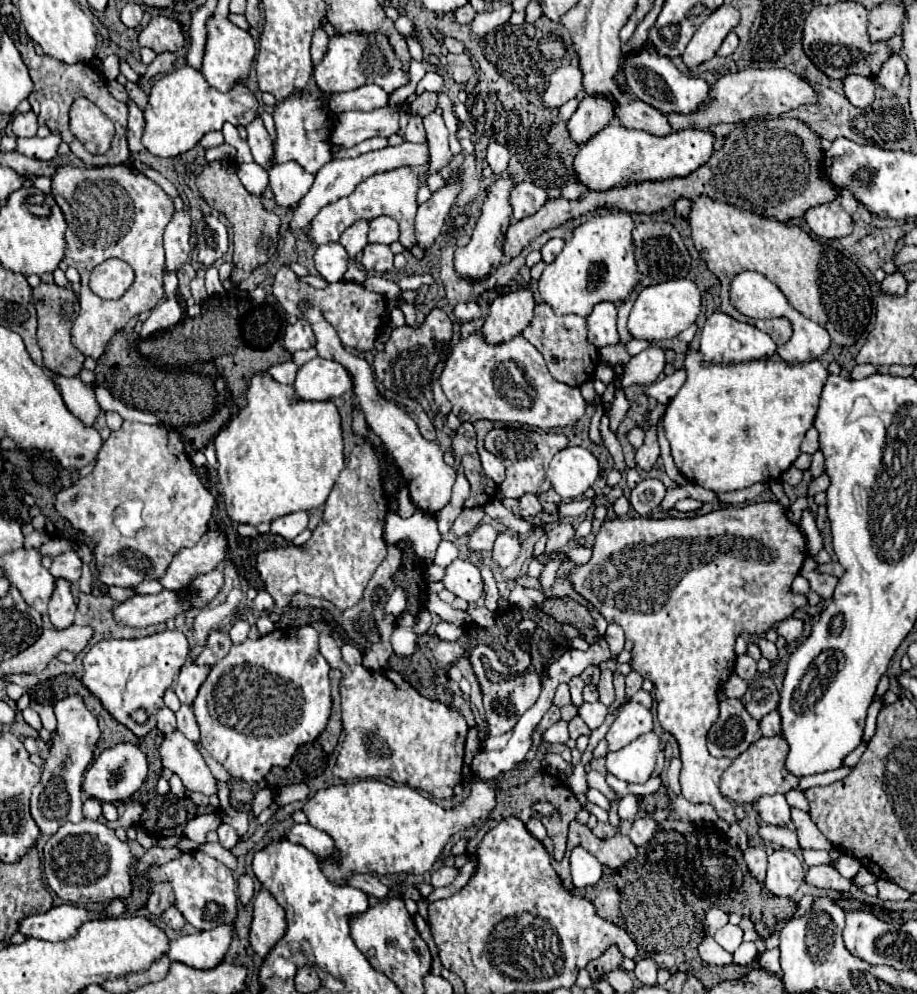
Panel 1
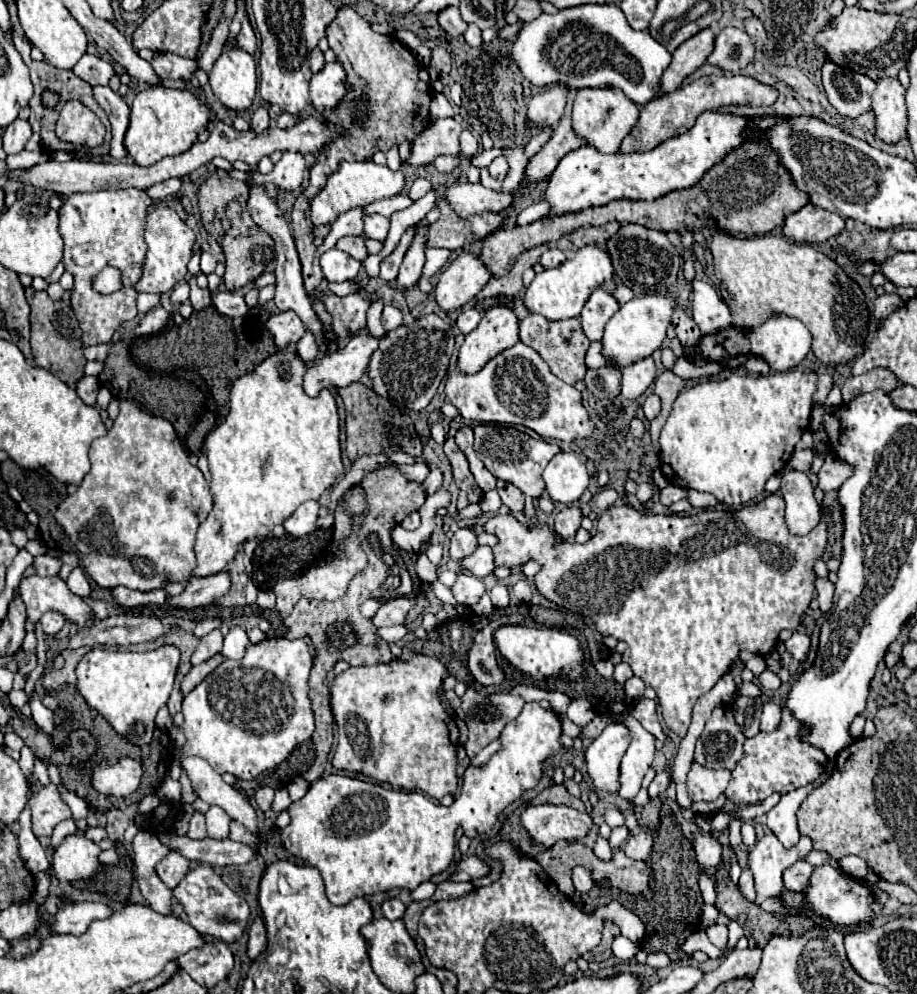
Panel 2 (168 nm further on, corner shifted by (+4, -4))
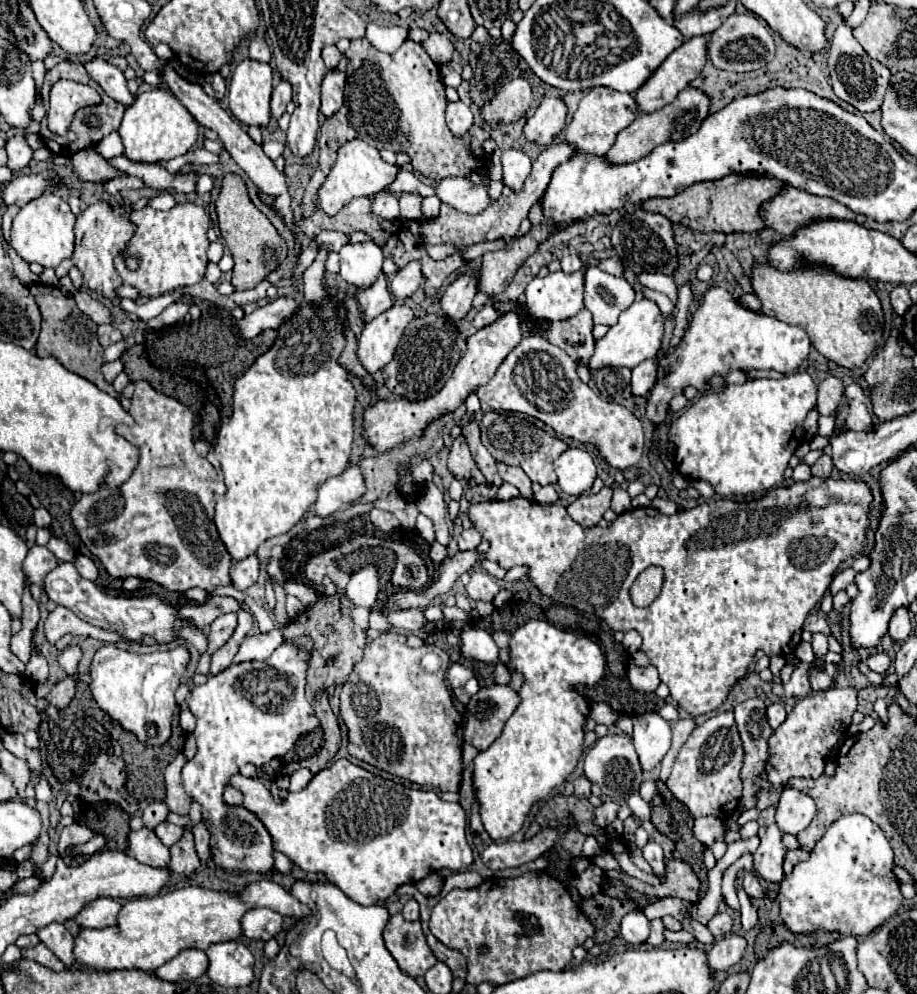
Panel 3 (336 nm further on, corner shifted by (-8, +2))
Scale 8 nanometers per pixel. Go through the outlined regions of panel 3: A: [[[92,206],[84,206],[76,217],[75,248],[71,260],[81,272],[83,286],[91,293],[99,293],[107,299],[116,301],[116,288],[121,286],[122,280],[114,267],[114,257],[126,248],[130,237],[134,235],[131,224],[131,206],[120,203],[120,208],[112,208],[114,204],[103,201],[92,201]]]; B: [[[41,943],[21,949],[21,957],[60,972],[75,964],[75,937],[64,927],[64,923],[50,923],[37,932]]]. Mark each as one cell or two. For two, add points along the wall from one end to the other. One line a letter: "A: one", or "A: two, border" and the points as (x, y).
A: one
B: two, border (41, 943), (55, 955), (68, 967)

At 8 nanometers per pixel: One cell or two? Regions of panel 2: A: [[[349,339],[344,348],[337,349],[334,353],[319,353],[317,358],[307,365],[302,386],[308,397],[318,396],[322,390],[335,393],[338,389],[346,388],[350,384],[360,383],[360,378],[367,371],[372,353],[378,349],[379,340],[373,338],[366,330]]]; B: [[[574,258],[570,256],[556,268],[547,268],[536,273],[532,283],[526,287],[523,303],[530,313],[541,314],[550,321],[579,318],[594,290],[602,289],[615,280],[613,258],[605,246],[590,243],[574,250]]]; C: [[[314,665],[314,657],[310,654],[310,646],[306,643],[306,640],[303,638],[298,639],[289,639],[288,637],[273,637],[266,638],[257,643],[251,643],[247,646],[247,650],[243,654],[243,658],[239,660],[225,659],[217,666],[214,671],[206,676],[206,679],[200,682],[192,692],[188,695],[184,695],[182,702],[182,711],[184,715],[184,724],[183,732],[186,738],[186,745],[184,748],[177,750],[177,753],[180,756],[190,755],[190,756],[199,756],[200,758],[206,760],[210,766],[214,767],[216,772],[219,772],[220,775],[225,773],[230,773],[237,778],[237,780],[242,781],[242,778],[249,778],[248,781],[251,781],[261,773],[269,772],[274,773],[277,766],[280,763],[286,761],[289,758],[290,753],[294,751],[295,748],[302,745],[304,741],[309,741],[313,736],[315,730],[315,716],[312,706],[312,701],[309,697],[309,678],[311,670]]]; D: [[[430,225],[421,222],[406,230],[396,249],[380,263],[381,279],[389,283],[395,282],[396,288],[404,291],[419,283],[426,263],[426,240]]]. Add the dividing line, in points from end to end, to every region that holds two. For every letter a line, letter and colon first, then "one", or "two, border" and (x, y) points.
A: one
B: one
C: one
D: two, border (413, 227), (413, 235), (399, 265), (395, 281)

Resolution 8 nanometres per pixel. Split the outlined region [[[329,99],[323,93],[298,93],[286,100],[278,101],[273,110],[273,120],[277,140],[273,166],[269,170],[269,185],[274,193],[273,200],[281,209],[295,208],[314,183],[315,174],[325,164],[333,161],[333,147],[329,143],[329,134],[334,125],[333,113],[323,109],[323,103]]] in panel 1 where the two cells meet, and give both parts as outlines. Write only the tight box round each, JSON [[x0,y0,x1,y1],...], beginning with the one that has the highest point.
[[273,92,334,175],[269,161,315,209]]

